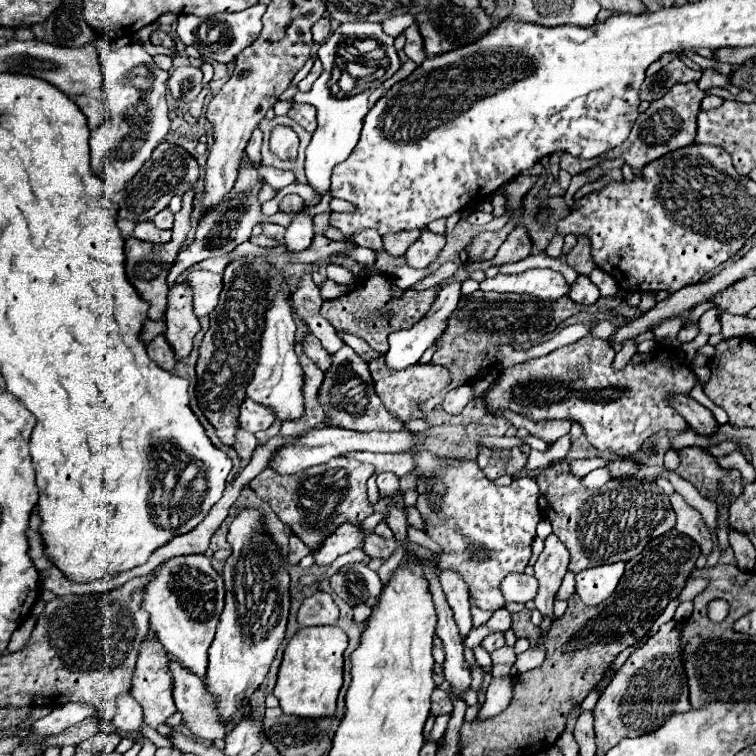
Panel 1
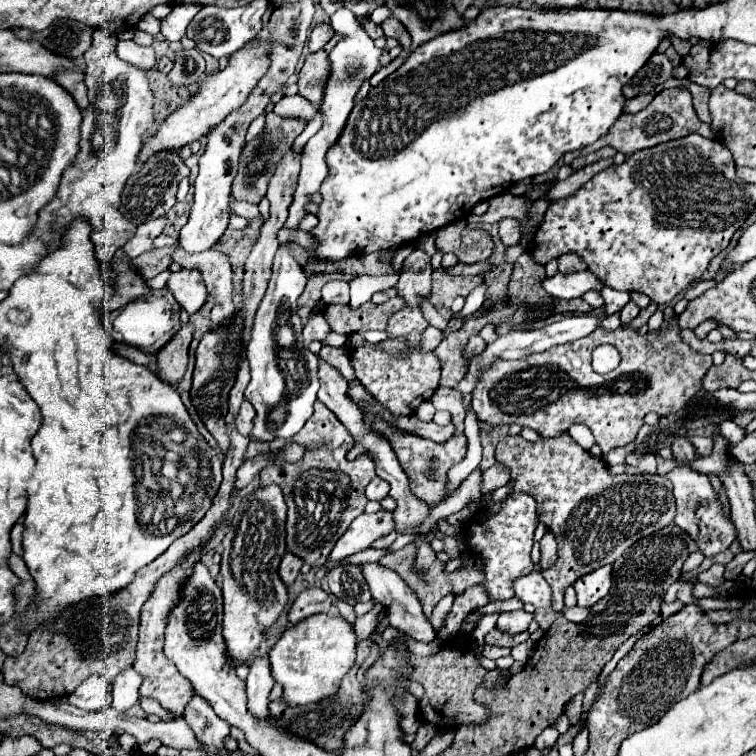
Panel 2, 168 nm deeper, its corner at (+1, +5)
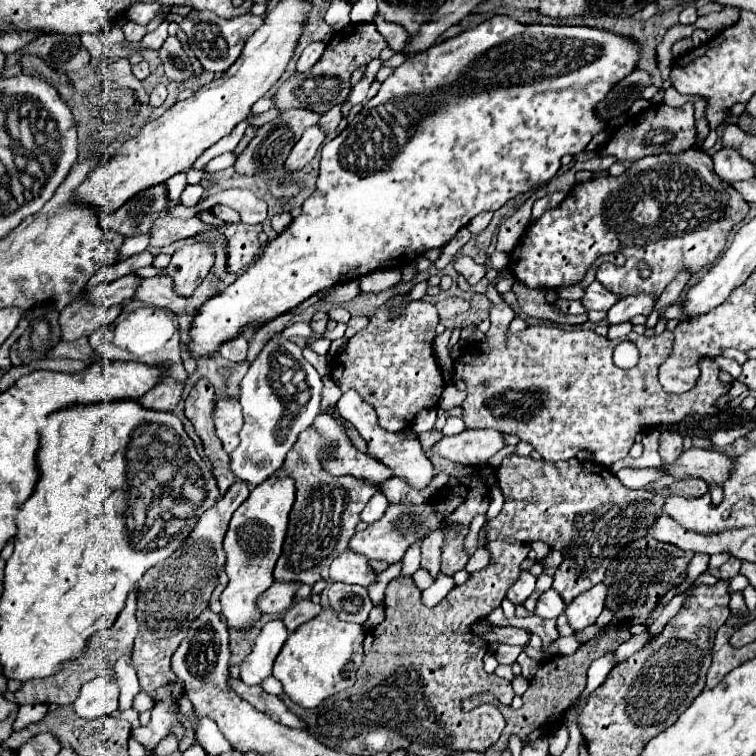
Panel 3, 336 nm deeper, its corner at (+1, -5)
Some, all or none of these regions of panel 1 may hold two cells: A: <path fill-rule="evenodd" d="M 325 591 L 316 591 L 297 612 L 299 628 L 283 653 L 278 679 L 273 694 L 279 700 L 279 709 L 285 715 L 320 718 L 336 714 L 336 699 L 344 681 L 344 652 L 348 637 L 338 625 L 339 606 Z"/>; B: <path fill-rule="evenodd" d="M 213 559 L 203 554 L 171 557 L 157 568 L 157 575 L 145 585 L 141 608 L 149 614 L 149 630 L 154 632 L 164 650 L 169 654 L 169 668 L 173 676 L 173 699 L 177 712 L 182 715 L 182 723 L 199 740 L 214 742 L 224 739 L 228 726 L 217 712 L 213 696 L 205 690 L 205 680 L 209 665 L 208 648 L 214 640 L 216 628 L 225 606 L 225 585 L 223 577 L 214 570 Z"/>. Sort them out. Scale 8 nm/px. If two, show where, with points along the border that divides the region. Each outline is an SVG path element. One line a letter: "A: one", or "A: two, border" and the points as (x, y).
A: two, border (334, 624), (316, 625), (299, 628)
B: two, border (169, 656), (187, 670), (204, 682)

